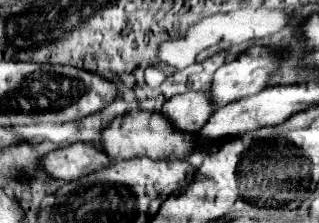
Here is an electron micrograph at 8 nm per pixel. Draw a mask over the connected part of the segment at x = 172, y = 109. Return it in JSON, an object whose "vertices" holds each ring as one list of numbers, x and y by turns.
{"vertices":[[188,91,174,95,168,103,164,103,162,113,180,131,200,131,200,127,204,127,204,123,214,113,214,103,204,91]]}

